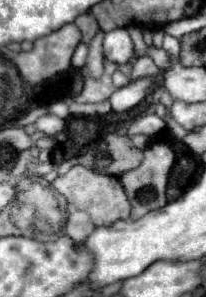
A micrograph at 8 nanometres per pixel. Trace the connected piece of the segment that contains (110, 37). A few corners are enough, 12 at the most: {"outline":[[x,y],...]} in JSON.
{"outline":[[125,28],[105,34],[103,56],[127,64],[133,42]]}

